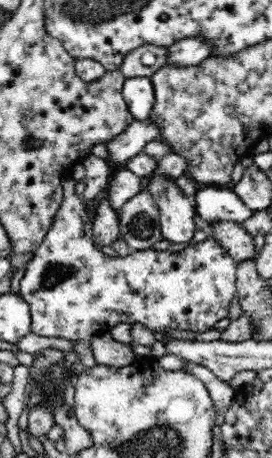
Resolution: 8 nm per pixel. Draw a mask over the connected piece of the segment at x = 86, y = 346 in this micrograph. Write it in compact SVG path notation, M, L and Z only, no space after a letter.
M70 176L62 180L63 199L54 217L54 226L46 234L44 242L33 253L26 273L20 282L19 293L30 305L31 332L38 336L57 336L74 340L75 351L87 367L96 366L97 360L90 349L92 336L110 332L120 322L142 322L151 331L164 328L206 332L222 318L228 316L228 304L237 296L237 264L214 236L204 242L196 242L178 254L150 249L133 250L124 258L109 258L93 244L93 222L88 217L82 198L74 193L76 182Z

